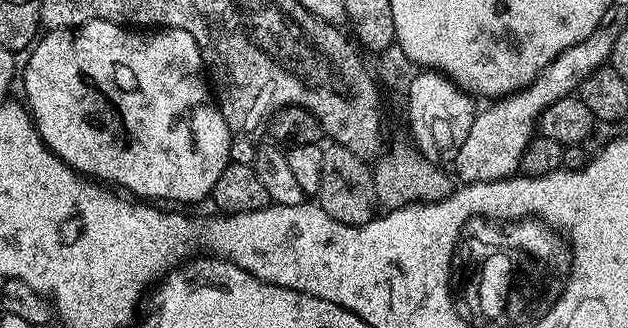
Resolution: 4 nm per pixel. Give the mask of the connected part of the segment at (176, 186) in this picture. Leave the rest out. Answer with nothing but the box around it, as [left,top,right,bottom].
[21,20,233,204]

